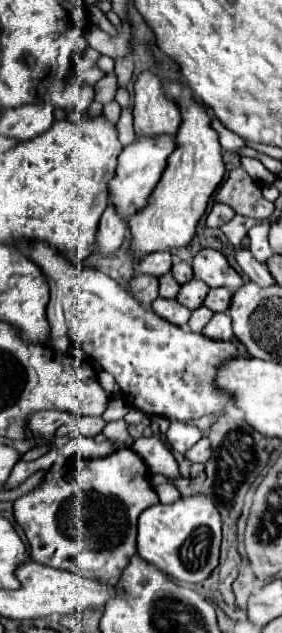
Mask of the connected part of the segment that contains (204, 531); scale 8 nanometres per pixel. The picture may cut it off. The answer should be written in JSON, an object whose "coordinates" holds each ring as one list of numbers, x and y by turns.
{"coordinates":[[205,496,179,498,173,504,157,504,141,512,137,524,137,554,179,582,199,584,219,564,221,518,213,500]]}

